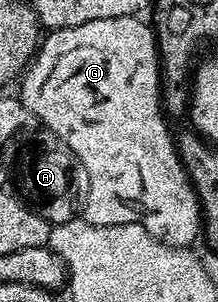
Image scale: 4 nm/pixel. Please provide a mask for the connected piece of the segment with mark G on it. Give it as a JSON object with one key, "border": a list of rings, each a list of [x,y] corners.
{"border":[[[139,16],[106,17],[104,19],[90,19],[86,23],[78,23],[74,27],[53,29],[39,42],[38,48],[22,74],[19,82],[18,96],[24,102],[37,122],[53,137],[58,138],[68,148],[69,154],[86,167],[86,175],[90,179],[88,197],[82,203],[83,220],[92,225],[141,225],[150,236],[161,241],[163,245],[188,247],[192,240],[199,238],[202,233],[200,220],[200,202],[196,200],[196,191],[188,179],[188,172],[180,162],[180,154],[176,152],[173,134],[168,134],[168,125],[164,122],[165,110],[162,108],[162,66],[158,60],[156,35],[153,26],[147,20],[139,21]]]}

